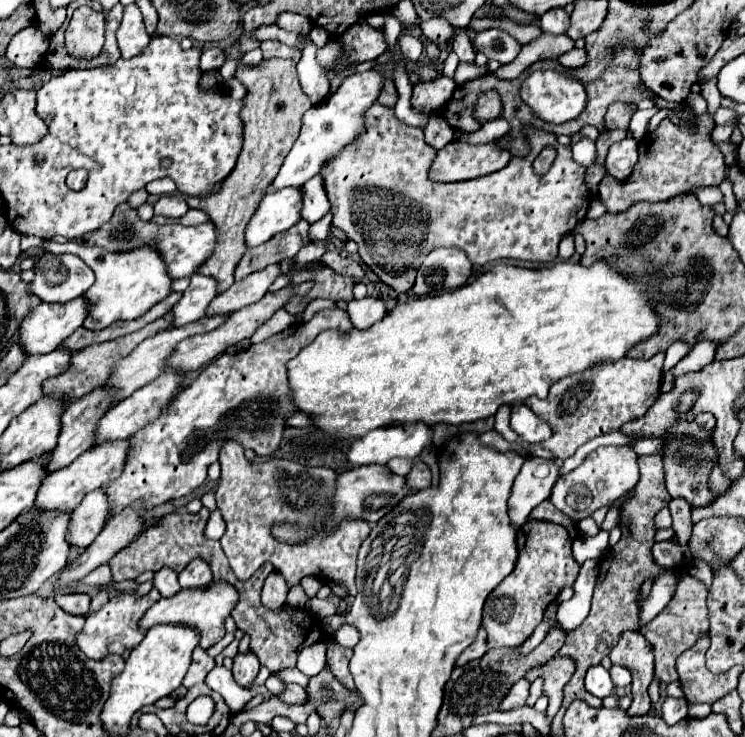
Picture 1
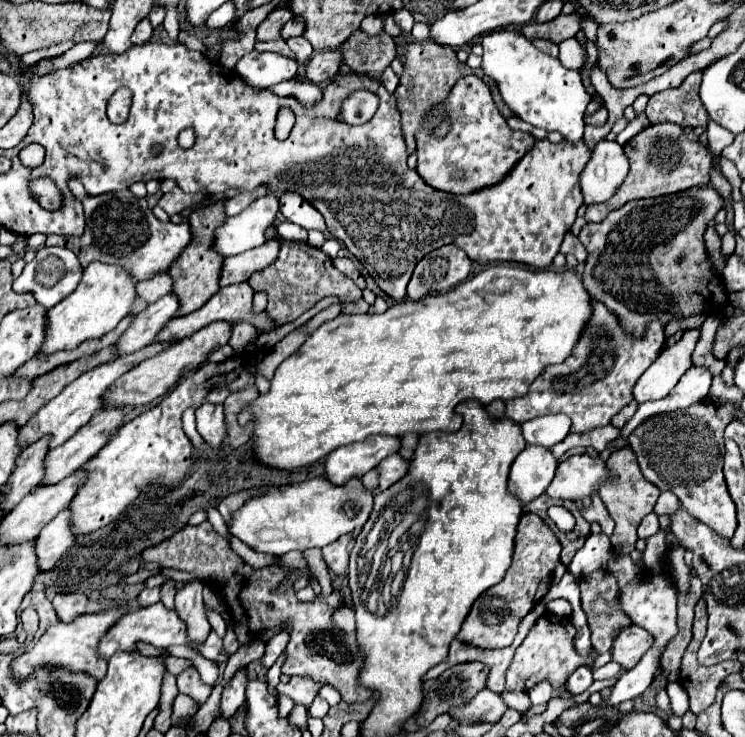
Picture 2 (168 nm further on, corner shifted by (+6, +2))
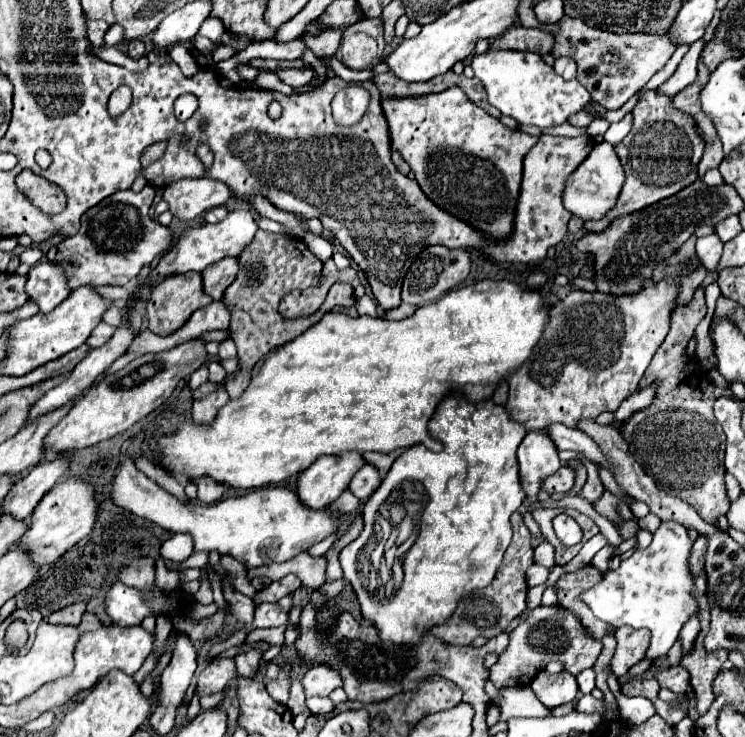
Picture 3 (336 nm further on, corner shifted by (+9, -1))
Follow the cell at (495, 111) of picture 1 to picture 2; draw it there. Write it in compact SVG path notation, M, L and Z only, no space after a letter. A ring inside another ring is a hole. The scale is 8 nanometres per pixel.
M477 75L461 77L451 89L447 103L435 111L449 111L453 123L449 135L443 139L433 137L423 129L417 131L417 173L435 189L471 193L473 189L495 185L535 143L529 133L507 127L505 117L493 103L489 85Z

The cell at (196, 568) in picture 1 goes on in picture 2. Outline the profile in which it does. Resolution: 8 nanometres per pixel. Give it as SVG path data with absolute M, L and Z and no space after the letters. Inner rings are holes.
M199 579L187 581L175 595L175 609L185 617L185 623L189 625L189 637L193 641L201 641L205 633L209 633L211 625L205 615L205 603L203 603L203 583Z

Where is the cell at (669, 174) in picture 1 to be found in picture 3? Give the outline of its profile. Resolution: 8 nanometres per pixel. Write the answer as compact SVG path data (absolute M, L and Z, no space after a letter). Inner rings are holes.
M648 90L634 106L632 110L634 124L630 134L618 142L614 148L620 156L620 162L626 172L626 182L622 186L618 204L614 210L610 210L604 220L598 220L594 224L586 224L586 230L590 232L602 232L608 228L616 218L626 216L630 212L638 212L650 204L656 204L678 190L690 186L698 178L698 162L702 160L702 152L706 148L704 140L696 132L694 120L684 114L686 120L676 120L674 122L674 132L670 132L670 116L682 116L678 108L672 106L672 98L654 90Z

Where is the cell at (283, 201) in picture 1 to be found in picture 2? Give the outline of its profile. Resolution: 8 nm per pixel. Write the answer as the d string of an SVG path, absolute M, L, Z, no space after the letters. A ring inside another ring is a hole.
M273 193L259 197L239 215L229 217L215 233L215 249L229 257L265 243L265 233L279 213L279 199Z

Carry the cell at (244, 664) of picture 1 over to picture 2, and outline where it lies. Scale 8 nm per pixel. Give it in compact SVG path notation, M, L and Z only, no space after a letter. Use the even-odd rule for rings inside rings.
M239 669L223 687L221 697L221 717L229 719L245 703L245 683L249 681L247 669Z

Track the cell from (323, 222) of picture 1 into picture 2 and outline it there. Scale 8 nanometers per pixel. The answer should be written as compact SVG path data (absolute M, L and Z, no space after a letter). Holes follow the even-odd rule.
M285 221L277 227L277 232L283 239L289 241L306 242L308 231L294 223Z

